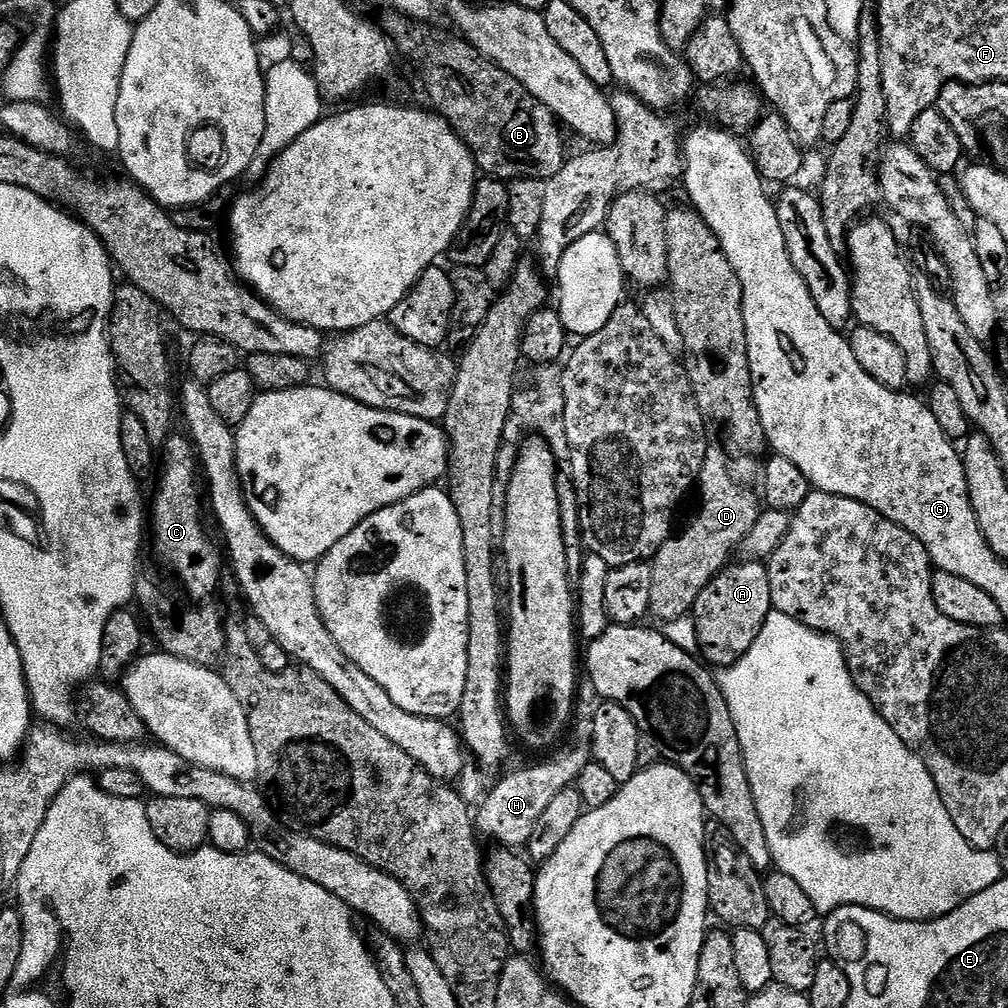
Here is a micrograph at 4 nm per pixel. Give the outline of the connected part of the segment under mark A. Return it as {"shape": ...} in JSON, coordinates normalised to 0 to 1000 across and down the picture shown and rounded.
{"shape":[[[743,555],[738,560],[730,559],[723,559],[702,578],[685,608],[690,622],[688,638],[694,642],[693,654],[710,665],[722,663],[737,653],[740,645],[748,641],[748,633],[756,629],[756,621],[760,621],[760,613],[768,605],[761,559]]]}

